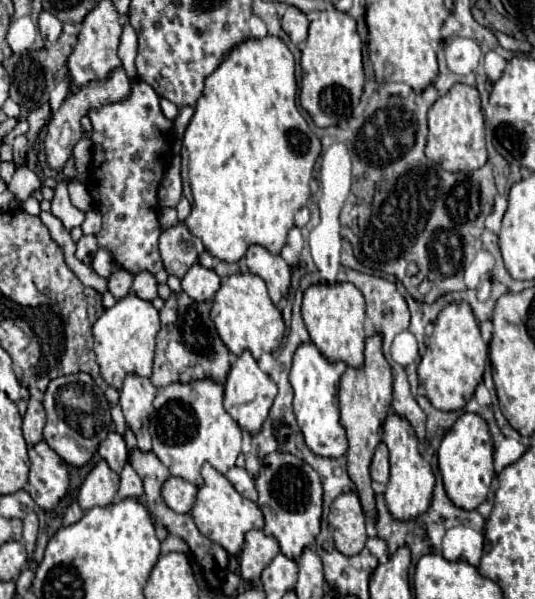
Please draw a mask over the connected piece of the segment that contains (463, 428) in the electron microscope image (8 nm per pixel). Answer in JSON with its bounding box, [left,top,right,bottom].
[437,413,495,511]

